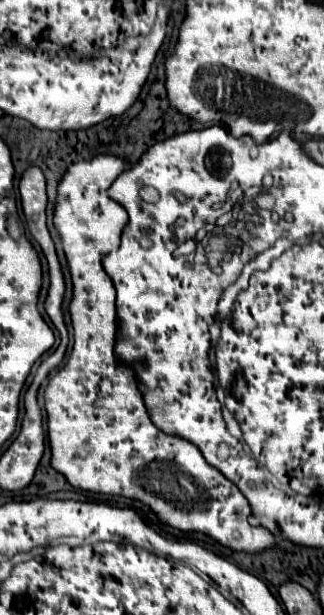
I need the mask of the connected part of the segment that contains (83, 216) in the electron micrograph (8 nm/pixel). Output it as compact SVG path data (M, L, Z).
M100 154L92 160L76 162L76 166L68 166L68 174L56 188L56 204L54 204L54 228L62 240L62 250L68 262L70 278L72 278L72 300L68 306L70 322L74 328L74 346L68 362L50 378L44 390L44 408L48 416L48 442L52 460L50 466L64 474L68 484L108 496L124 496L132 500L140 500L146 504L164 526L176 528L184 534L200 532L216 540L218 544L246 554L260 554L264 550L276 548L276 536L264 526L252 526L248 518L252 516L250 502L238 490L234 482L224 478L220 470L210 466L202 452L188 440L176 434L164 434L152 422L148 408L144 404L144 396L138 388L138 380L134 368L118 362L114 354L116 334L118 334L118 316L116 316L116 290L112 288L112 280L108 278L102 258L120 246L120 236L124 226L128 224L126 210L108 198L108 188L118 174L128 170L130 164L114 154Z

